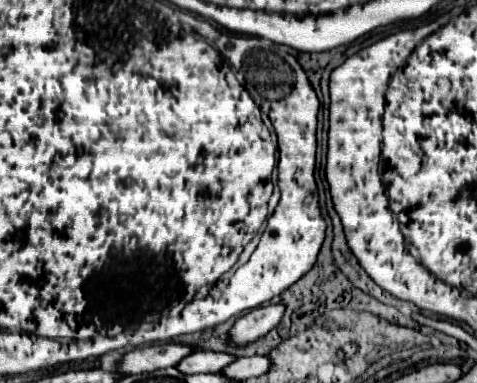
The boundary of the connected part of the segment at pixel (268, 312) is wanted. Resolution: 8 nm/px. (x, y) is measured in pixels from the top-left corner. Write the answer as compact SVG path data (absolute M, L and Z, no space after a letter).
M268 304L246 312L236 320L234 328L230 330L230 340L234 344L246 344L246 342L258 340L274 326L278 326L284 310L286 310L284 304Z

